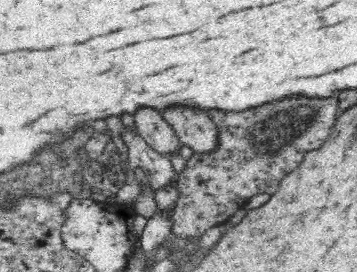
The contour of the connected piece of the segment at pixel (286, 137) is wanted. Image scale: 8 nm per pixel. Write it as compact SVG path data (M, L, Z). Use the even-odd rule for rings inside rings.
M288 98L276 104L258 106L254 110L246 110L240 114L210 110L207 115L218 127L218 148L210 154L194 153L186 161L185 170L179 174L178 200L171 213L171 232L174 236L179 240L200 238L208 228L226 224L229 216L243 208L249 198L264 192L274 194L278 190L280 180L300 166L300 162L304 160L304 154L322 146L322 142L330 134L330 128L334 126L334 116L338 114L336 108L338 108L336 98L326 98L326 100Z

